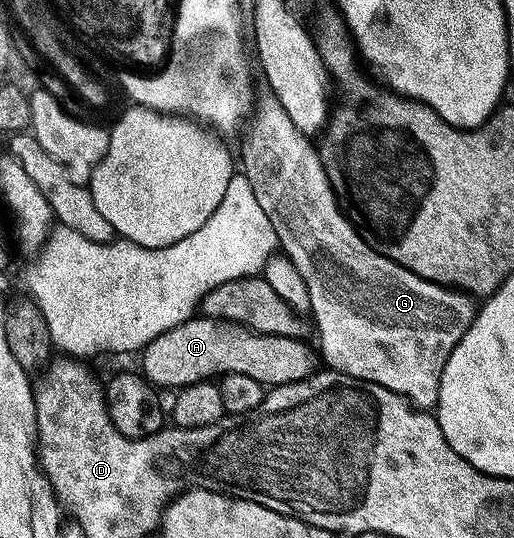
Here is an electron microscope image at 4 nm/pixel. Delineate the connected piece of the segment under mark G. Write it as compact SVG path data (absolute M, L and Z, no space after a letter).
M264 94L258 97L254 120L255 125L246 129L241 172L249 178L253 194L257 194L257 203L261 210L265 210L265 218L273 222L282 255L288 256L293 266L301 270L301 278L305 278L305 286L309 286L310 315L315 316L315 328L319 331L317 348L322 363L324 360L330 371L385 386L385 390L401 394L416 408L434 409L439 402L445 362L449 362L449 354L453 354L475 321L476 297L421 278L397 261L383 256L376 248L369 247L340 208L316 145L289 122L289 114L285 114L275 96Z

